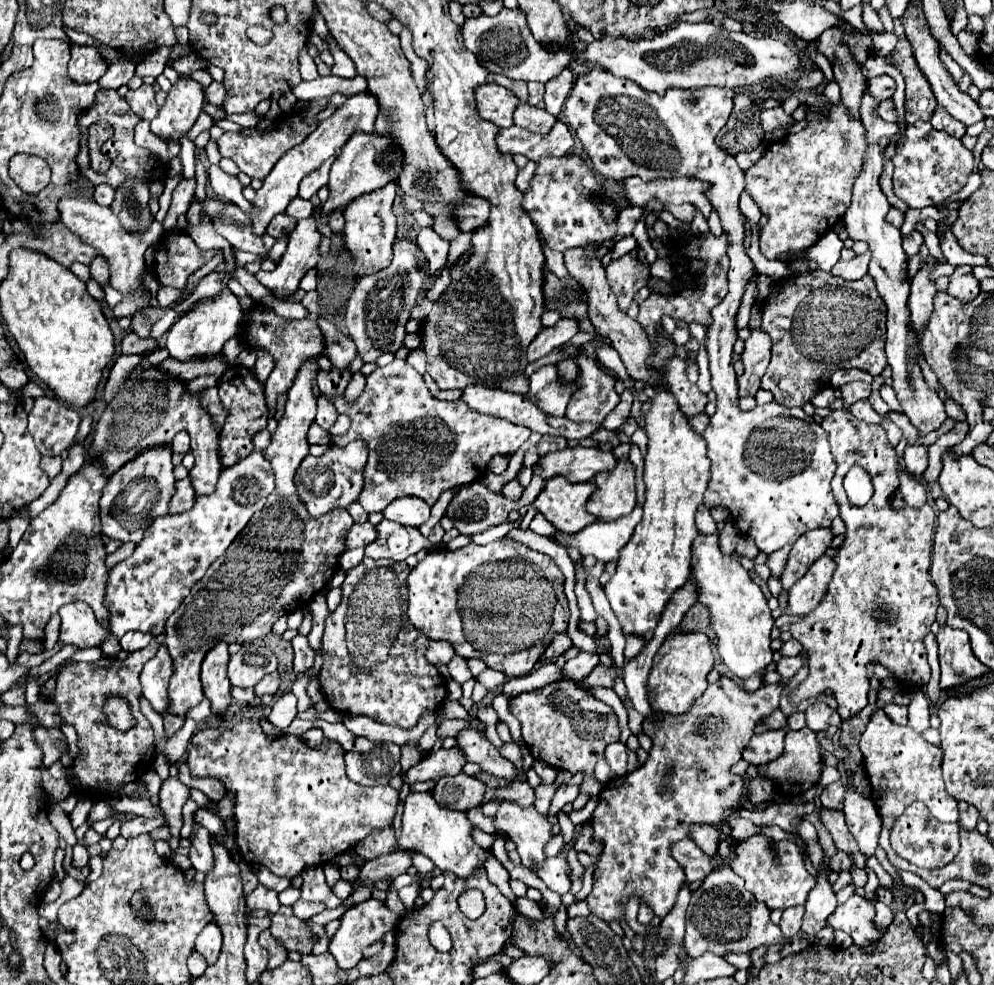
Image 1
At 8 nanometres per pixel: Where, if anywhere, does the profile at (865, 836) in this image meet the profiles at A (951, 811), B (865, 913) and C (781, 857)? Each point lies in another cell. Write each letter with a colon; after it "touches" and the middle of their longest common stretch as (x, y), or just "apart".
A: touches (880, 817)
B: apart
C: apart

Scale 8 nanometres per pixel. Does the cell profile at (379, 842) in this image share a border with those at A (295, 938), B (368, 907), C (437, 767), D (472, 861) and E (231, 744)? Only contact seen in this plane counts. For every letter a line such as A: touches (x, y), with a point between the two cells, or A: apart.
A: apart
B: apart
C: apart
D: touches (400, 846)
E: touches (370, 833)

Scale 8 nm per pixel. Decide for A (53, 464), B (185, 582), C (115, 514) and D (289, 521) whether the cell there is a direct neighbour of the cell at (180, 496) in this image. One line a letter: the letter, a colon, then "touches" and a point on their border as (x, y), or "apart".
A: apart
B: touches (186, 510)
C: touches (172, 496)
D: apart

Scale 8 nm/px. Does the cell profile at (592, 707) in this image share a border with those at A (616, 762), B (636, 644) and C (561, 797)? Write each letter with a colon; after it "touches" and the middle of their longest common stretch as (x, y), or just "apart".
A: touches (607, 745)
B: apart
C: touches (576, 794)

